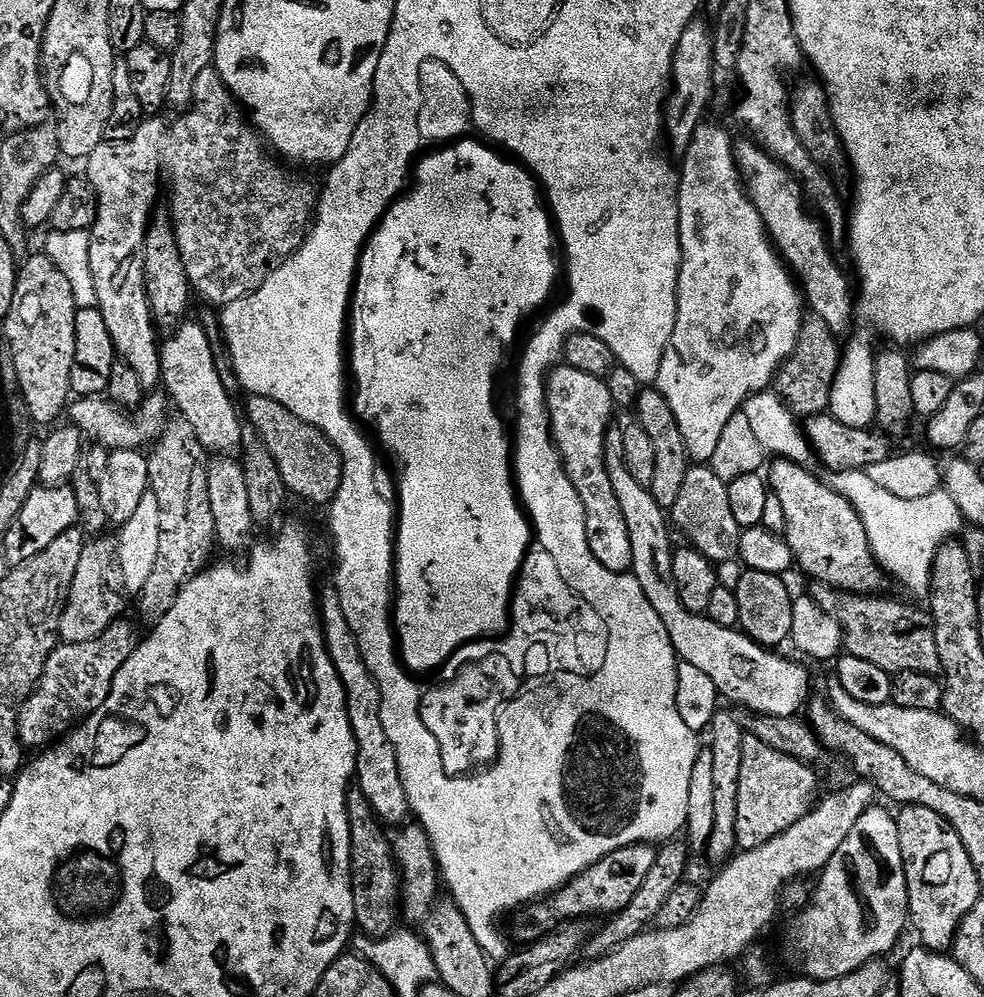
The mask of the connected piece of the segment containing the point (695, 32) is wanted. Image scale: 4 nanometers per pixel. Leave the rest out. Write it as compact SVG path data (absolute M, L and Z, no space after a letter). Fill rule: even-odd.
M691 19L684 27L684 30L675 46L675 56L672 62L672 78L670 97L665 111L664 124L666 134L678 151L682 154L687 151L689 142L696 129L703 121L702 114L708 110L713 96L712 86L712 38L708 28L700 20Z

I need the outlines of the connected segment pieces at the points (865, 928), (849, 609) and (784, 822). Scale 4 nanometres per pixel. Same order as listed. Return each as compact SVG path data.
M869 806L819 873L818 879L820 885L815 886L809 903L791 917L788 933L784 936L788 960L800 971L797 973L810 980L841 980L870 961L887 957L887 952L899 942L904 927L910 924L908 883L896 816L884 808Z
M844 594L839 598L840 612L838 619L843 628L843 647L847 655L866 658L882 670L893 674L932 674L941 667L939 654L936 652L935 630L930 623L927 611L919 612L902 601L883 600L880 594L857 595Z
M745 735L742 742L742 774L738 786L738 818L736 819L736 842L741 849L755 848L774 839L787 830L805 813L811 811L817 803L816 771L813 765L806 764L797 756L788 756L785 752L766 746L756 736Z

